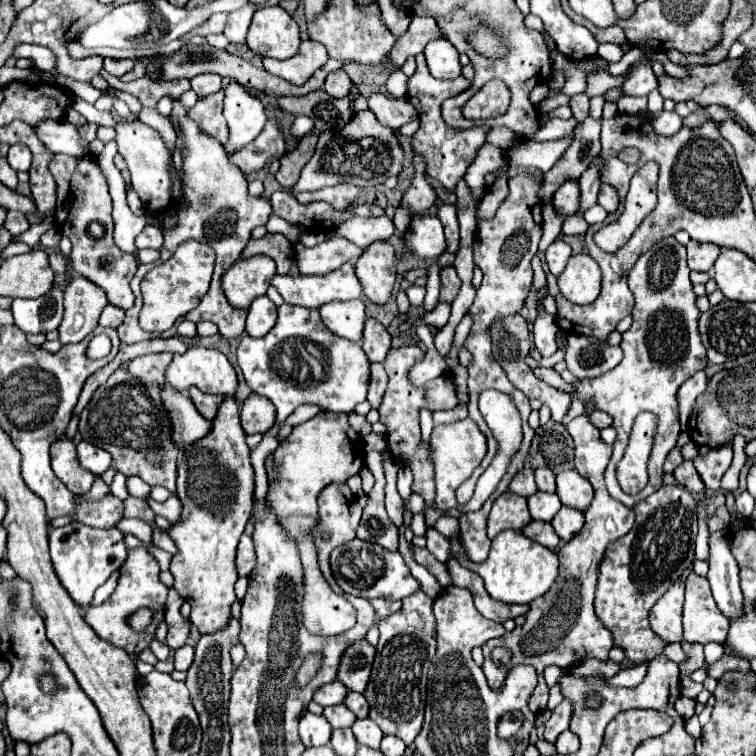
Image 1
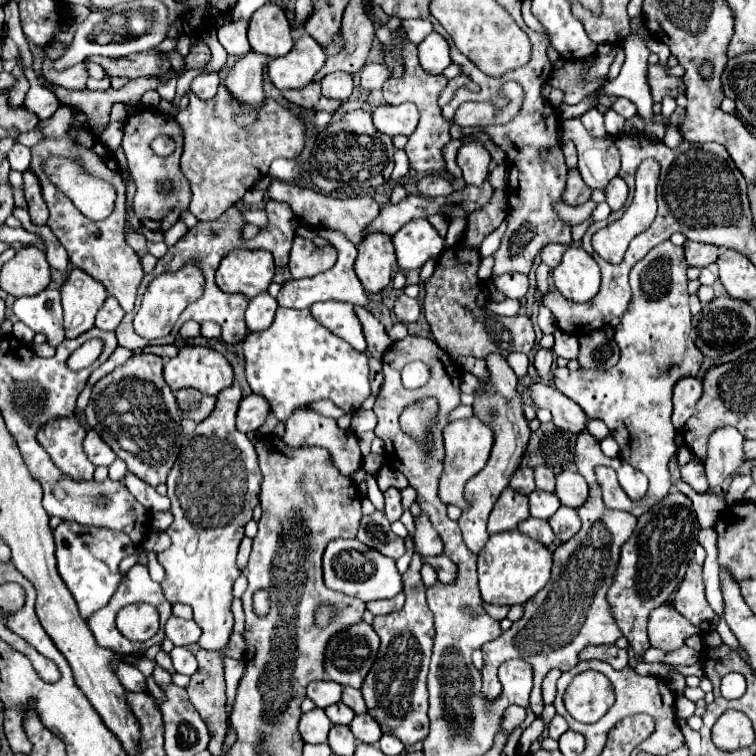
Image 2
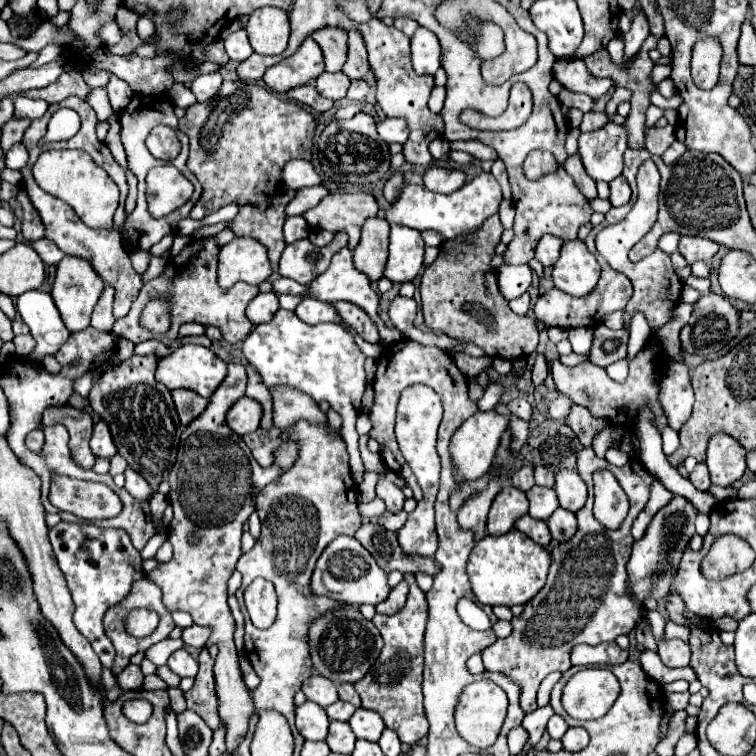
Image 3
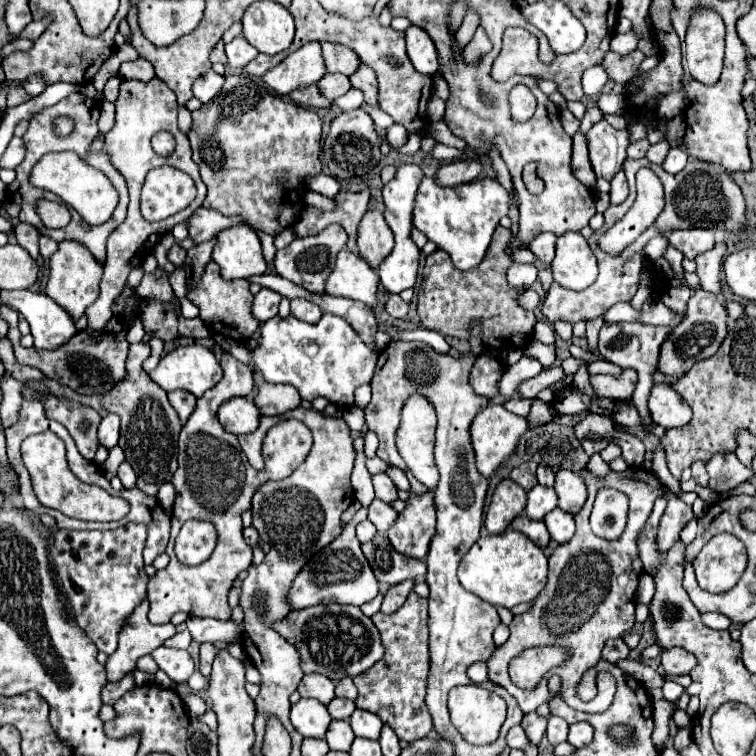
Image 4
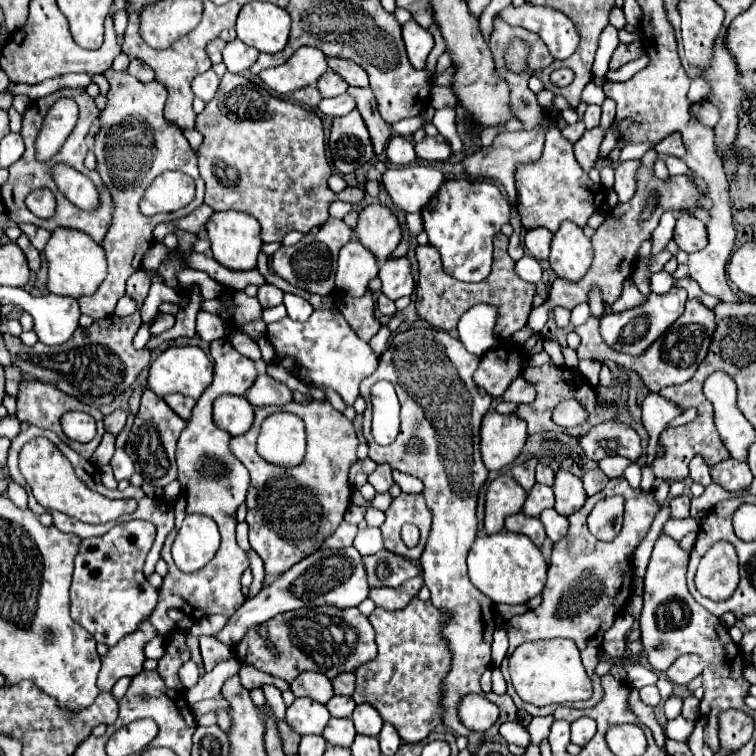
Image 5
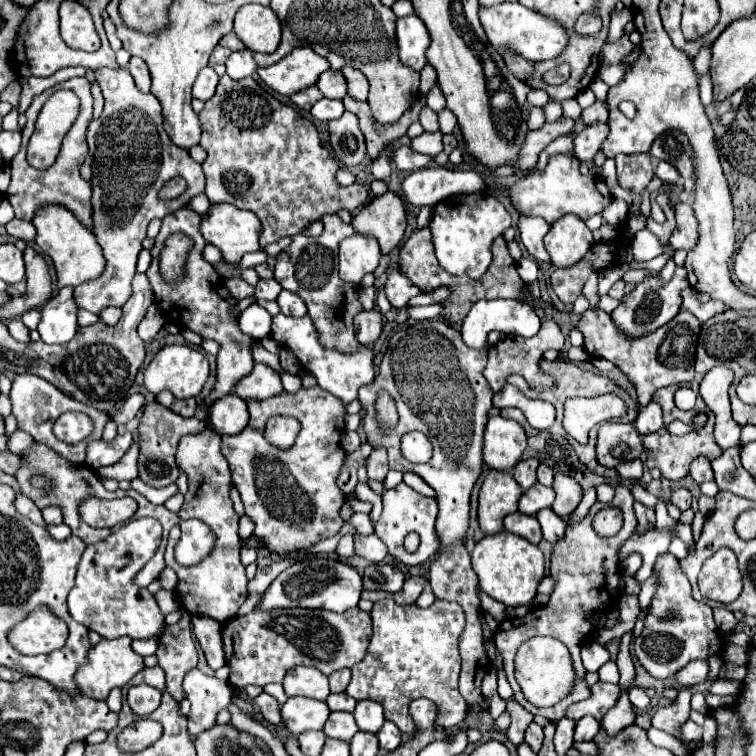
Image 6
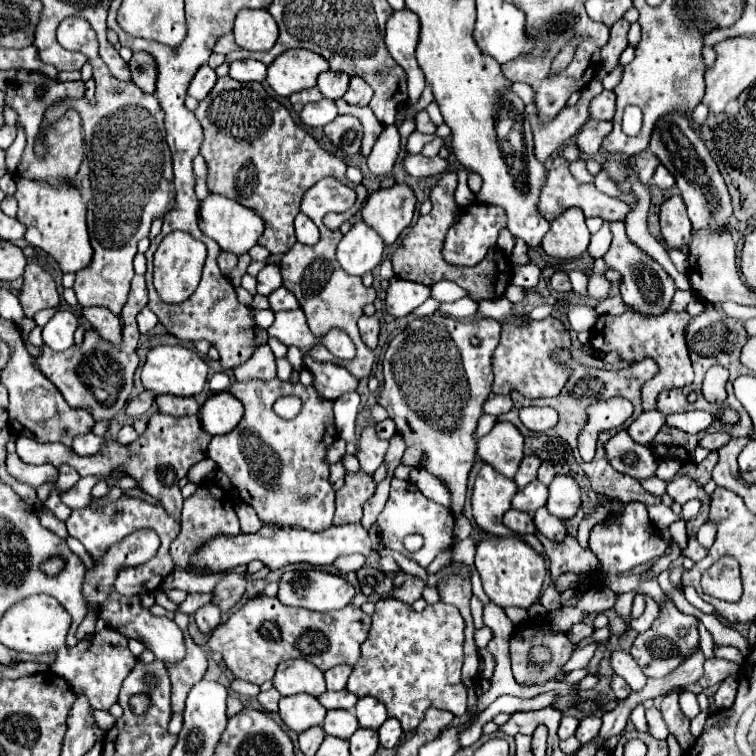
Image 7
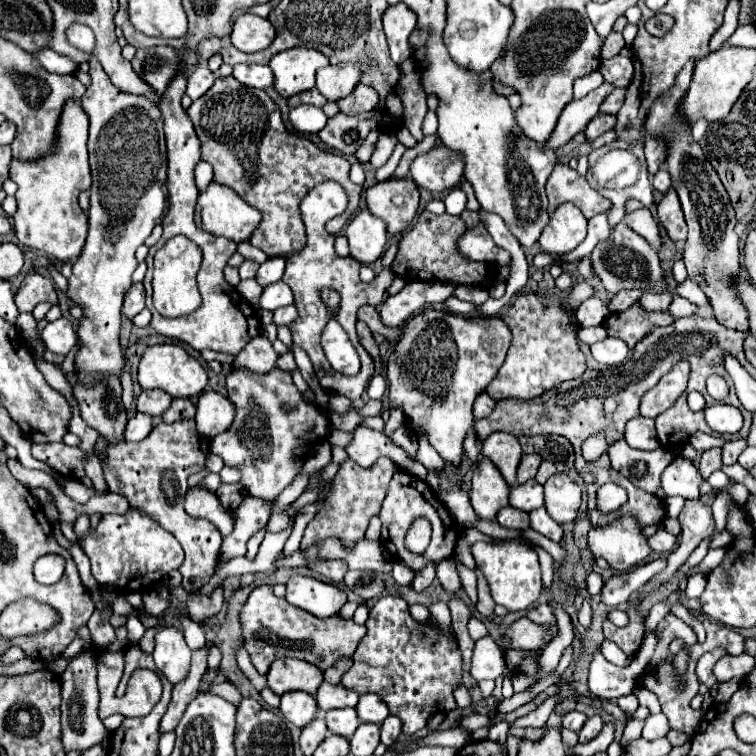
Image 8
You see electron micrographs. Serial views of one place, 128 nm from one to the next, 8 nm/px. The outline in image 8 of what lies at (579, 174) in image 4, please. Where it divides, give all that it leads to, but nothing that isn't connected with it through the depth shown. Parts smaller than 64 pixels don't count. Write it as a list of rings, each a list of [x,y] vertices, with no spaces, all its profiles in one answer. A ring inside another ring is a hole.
[[[598,114],[598,116],[594,116],[594,118],[590,120],[590,124],[586,126],[586,130],[584,130],[586,140],[592,142],[592,140],[598,138],[600,134],[612,130],[614,124],[616,124],[616,116],[608,116],[608,114]]]

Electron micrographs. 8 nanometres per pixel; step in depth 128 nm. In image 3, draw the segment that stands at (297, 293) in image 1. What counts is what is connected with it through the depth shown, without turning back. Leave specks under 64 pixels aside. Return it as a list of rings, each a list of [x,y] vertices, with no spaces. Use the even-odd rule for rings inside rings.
[[[342,248],[334,254],[328,270],[324,274],[320,274],[316,280],[312,280],[308,286],[306,286],[306,292],[308,292],[308,298],[314,298],[314,300],[320,300],[320,302],[340,302],[340,300],[346,300],[346,302],[352,302],[356,306],[360,306],[376,324],[378,324],[378,330],[380,330],[380,336],[386,344],[394,344],[398,340],[404,338],[402,332],[398,332],[396,328],[388,328],[380,316],[378,316],[378,294],[374,290],[374,286],[370,284],[370,280],[358,272],[352,264],[352,252],[348,248]],[[280,294],[278,300],[280,300],[280,308],[286,308],[286,310],[294,310],[302,300],[306,298],[306,294],[300,294],[300,296],[290,296],[290,294]]]

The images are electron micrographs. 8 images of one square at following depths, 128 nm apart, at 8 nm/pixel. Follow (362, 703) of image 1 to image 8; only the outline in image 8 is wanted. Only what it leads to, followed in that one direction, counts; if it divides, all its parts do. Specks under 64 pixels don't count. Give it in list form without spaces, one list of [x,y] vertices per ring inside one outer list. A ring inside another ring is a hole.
[[[344,658],[344,660],[338,660],[336,664],[332,664],[326,672],[324,672],[324,680],[328,684],[340,684],[340,678],[344,672],[348,672],[352,666],[352,660],[350,658]]]

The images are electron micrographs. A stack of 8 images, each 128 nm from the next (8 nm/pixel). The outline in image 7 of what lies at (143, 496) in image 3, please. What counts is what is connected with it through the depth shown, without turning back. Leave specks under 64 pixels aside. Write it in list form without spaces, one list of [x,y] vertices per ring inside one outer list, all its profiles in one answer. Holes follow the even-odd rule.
[[[126,424],[126,426],[122,426],[122,428],[120,428],[116,442],[118,442],[118,444],[122,444],[122,446],[128,446],[128,444],[136,442],[136,438],[138,438],[136,430],[134,430],[130,424]],[[92,432],[90,434],[84,434],[84,436],[78,436],[74,440],[74,452],[78,456],[92,456],[92,454],[96,454],[102,448],[104,448],[104,438],[94,436]]]

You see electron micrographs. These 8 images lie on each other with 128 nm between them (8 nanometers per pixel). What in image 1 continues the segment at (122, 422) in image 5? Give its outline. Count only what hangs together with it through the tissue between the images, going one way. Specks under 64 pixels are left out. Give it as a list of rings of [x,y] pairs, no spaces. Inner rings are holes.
[[[80,442],[78,444],[78,462],[80,462],[82,468],[92,472],[94,476],[100,476],[102,472],[106,472],[110,468],[112,458],[102,448],[96,448],[92,444]]]

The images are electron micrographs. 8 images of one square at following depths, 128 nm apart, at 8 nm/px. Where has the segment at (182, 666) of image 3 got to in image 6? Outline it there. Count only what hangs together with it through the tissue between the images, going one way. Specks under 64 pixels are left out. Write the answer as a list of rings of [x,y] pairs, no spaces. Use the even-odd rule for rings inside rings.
[[[152,638],[150,640],[134,640],[132,648],[140,656],[150,656],[150,654],[154,654],[158,650],[158,642],[156,642],[156,638],[154,640]],[[192,668],[184,676],[182,686],[192,702],[192,710],[188,714],[188,730],[194,740],[200,732],[216,724],[218,712],[230,704],[232,688],[228,682],[218,680],[214,676],[206,676],[198,668]]]

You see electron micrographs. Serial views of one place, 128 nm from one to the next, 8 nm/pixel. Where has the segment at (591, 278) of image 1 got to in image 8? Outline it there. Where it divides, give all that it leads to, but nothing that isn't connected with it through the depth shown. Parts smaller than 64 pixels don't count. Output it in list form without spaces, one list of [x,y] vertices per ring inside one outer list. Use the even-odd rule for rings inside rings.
[[[562,204],[550,218],[548,226],[540,236],[544,252],[562,256],[572,252],[586,238],[586,218],[574,204]]]

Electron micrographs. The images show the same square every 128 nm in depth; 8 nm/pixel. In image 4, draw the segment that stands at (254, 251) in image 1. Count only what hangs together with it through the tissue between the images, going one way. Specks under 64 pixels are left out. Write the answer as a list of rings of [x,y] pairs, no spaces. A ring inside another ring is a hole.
[[[198,208],[196,216],[192,216],[188,220],[188,230],[190,230],[190,238],[194,240],[194,244],[202,244],[212,240],[218,232],[234,226],[234,224],[244,224],[242,216],[224,216],[216,210],[206,210],[206,208]],[[258,232],[258,236],[260,236],[260,242],[262,242],[262,252],[264,252],[266,262],[272,262],[274,260],[274,254],[276,254],[274,236],[272,234],[266,234],[266,232]]]

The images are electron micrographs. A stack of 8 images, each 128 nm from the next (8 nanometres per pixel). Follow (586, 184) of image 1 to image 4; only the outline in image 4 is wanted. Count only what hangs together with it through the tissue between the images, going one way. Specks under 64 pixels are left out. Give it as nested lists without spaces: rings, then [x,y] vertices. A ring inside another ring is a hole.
[[[604,118],[586,134],[588,154],[594,174],[604,180],[612,180],[626,160],[626,148],[630,146],[630,130],[616,130]]]

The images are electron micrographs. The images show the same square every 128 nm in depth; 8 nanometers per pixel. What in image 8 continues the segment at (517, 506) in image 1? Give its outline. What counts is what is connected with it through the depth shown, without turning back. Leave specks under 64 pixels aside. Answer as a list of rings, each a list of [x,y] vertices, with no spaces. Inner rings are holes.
[[[482,458],[472,476],[470,502],[480,520],[494,520],[498,510],[508,506],[510,486],[504,482],[500,470],[488,460]],[[532,546],[534,550],[536,550],[536,554],[538,554],[538,558],[542,560],[542,580],[544,580],[544,586],[552,586],[552,582],[554,582],[554,568],[552,568],[552,556],[544,550],[544,548],[540,548],[540,546]]]

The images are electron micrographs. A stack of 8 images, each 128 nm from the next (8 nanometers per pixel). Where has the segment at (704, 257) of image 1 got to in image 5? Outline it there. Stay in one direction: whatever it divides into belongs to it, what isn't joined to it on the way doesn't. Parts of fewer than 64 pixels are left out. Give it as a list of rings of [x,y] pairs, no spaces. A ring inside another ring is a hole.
[[[680,212],[674,228],[674,242],[688,254],[702,250],[708,244],[706,226],[694,214],[688,216],[688,212]]]

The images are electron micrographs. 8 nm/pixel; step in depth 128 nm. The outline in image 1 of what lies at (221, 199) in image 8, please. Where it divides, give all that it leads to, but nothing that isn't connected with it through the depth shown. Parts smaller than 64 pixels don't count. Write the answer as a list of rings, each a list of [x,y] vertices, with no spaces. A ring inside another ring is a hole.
[[[252,256],[248,260],[238,260],[222,280],[228,302],[234,308],[248,310],[252,300],[264,296],[272,276],[276,274],[276,264],[268,256]]]

